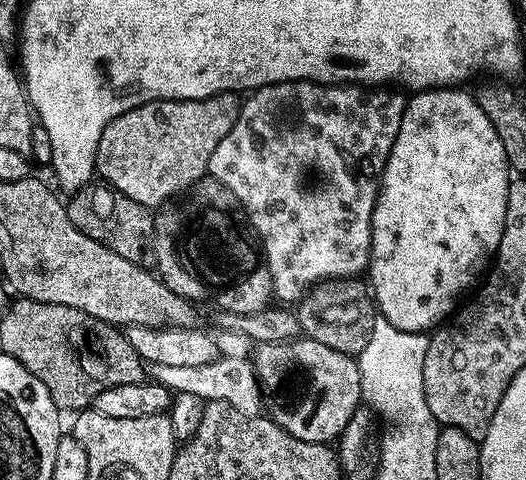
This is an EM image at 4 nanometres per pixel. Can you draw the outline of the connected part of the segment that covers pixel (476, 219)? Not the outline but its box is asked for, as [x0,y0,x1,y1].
[366,87,510,333]

